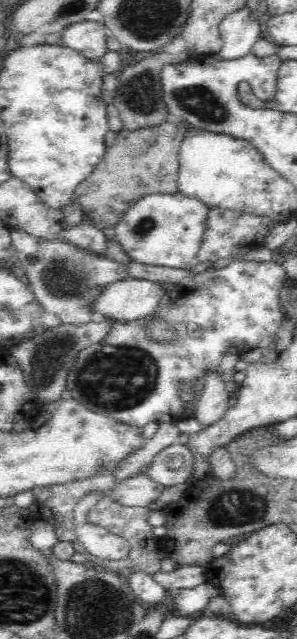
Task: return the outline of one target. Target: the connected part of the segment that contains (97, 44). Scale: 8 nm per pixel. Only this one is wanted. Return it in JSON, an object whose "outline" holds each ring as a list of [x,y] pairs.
{"outline":[[[83,20],[67,25],[59,35],[63,46],[79,52],[91,62],[99,62],[108,52],[106,34],[109,33],[100,21]]]}

